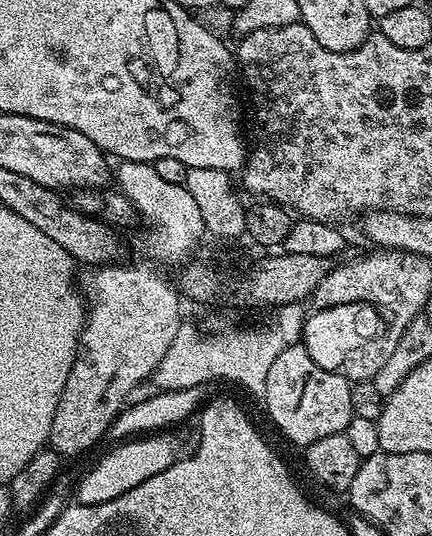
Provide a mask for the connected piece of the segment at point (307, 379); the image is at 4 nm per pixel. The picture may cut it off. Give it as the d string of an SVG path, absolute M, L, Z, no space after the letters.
M290 344L279 356L275 356L275 364L271 364L271 372L267 372L263 401L269 409L269 418L281 429L285 438L290 438L298 448L304 448L315 440L323 440L323 436L331 436L345 431L347 424L353 419L351 406L350 381L344 374L336 370L319 368L315 360L305 351L304 345Z

